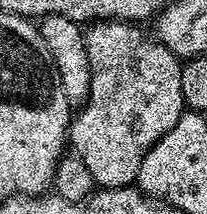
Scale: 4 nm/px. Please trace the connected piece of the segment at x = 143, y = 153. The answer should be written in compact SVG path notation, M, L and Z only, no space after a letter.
M98 20L90 23L84 29L85 45L87 46L87 54L91 62L91 90L89 97L85 99L84 104L80 105L81 112L72 117L69 125L68 143L71 145L72 151L77 159L83 162L83 166L87 166L87 170L91 170L91 178L94 185L101 188L128 188L136 181L139 174L139 166L143 166L143 158L147 158L147 150L151 150L151 146L155 146L155 142L159 142L159 138L163 138L163 134L167 134L167 130L171 130L171 126L175 126L175 122L179 122L182 112L186 111L183 102L183 86L181 85L181 66L182 61L172 52L167 45L158 40L152 31L144 32L142 25L137 22L126 22L124 20Z

